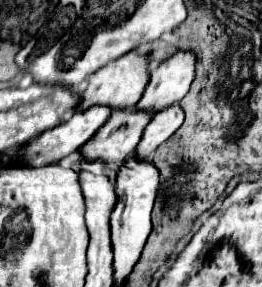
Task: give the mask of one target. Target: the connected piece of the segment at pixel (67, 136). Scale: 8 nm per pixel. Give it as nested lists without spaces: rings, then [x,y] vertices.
[[[92,105],[88,107],[86,111],[76,111],[70,121],[54,127],[54,129],[48,129],[46,133],[42,133],[38,139],[32,139],[28,141],[28,145],[24,145],[24,149],[20,149],[16,153],[16,159],[22,159],[26,165],[30,167],[42,167],[42,165],[48,165],[48,163],[54,163],[54,161],[60,161],[64,159],[68,153],[72,151],[78,151],[84,143],[90,141],[90,137],[96,135],[96,129],[100,129],[100,125],[104,125],[104,121],[108,121],[112,109],[108,109],[106,105]]]

